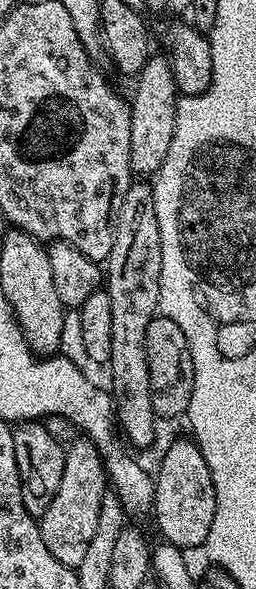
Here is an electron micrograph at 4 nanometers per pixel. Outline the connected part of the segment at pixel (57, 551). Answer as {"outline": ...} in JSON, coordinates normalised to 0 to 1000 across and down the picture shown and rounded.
{"outline":[[[293,791],[258,800],[207,842],[199,854],[148,881],[160,917],[176,917],[176,930],[238,951],[238,958],[301,964],[348,930],[348,917],[363,917],[363,903],[379,903],[379,876],[395,876],[395,849],[406,842],[406,806],[371,791]]]}

